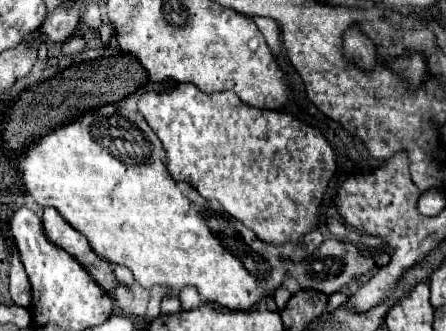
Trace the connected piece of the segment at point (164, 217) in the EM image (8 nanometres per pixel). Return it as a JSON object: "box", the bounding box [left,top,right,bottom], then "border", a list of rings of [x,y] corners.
{"box":[20,104,322,312],"border":[[[118,104],[96,108],[66,128],[52,132],[42,144],[34,144],[20,162],[20,170],[24,172],[24,186],[34,200],[40,206],[54,206],[72,228],[88,238],[90,248],[100,258],[114,266],[126,266],[142,288],[150,290],[156,284],[166,288],[174,298],[192,286],[204,302],[216,302],[236,312],[252,310],[284,284],[288,276],[286,262],[302,262],[322,244],[318,230],[310,232],[310,236],[302,236],[308,248],[300,248],[300,244],[284,244],[284,248],[280,248],[258,240],[250,228],[226,214],[218,202],[208,202],[188,182],[176,182],[166,168],[164,146],[146,118]]]}

